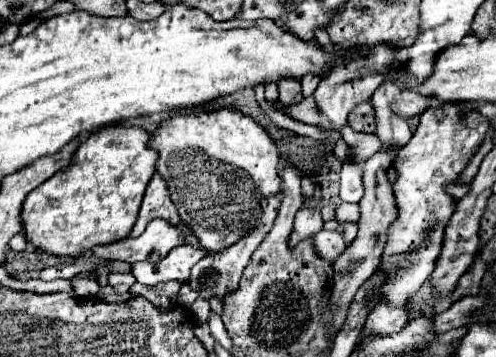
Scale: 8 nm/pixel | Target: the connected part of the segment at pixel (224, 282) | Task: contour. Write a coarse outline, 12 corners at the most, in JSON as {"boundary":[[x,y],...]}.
{"boundary":[[282,196],[262,202],[262,218],[234,246],[206,254],[188,284],[224,300],[238,288],[252,252],[270,232]]}

